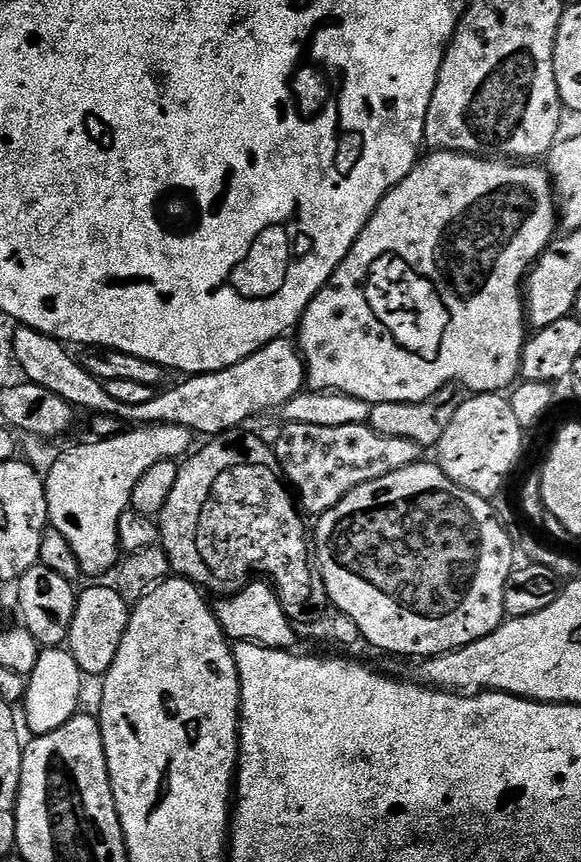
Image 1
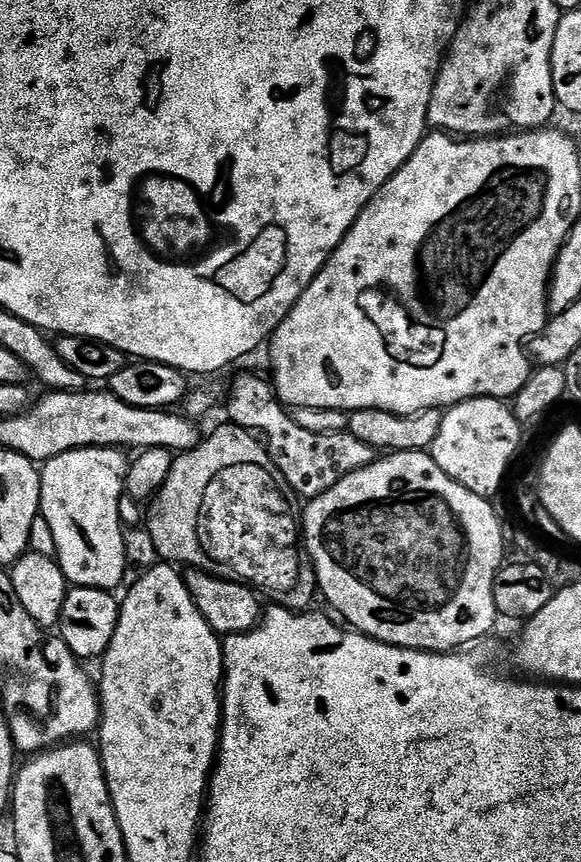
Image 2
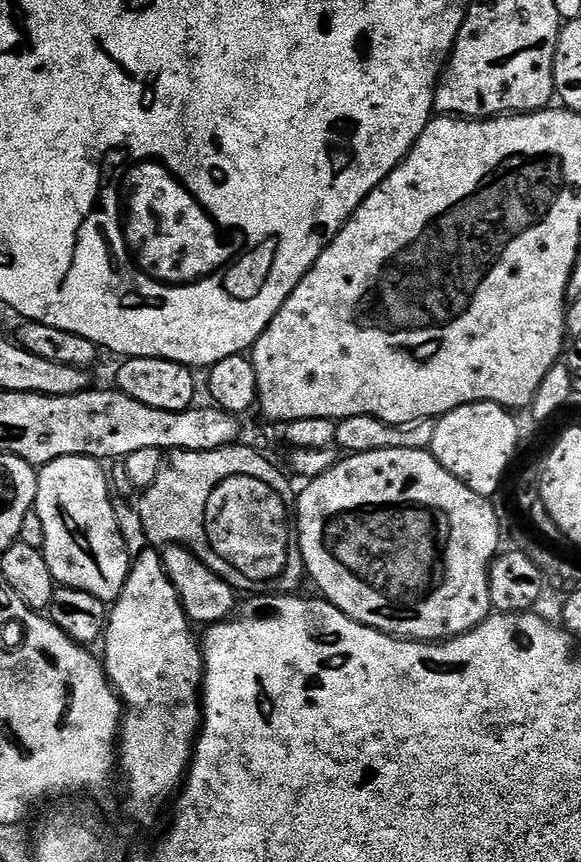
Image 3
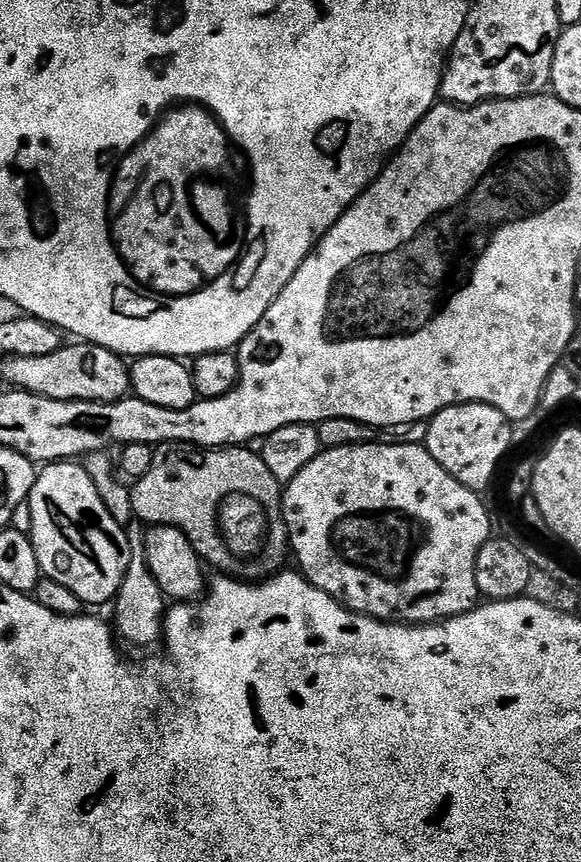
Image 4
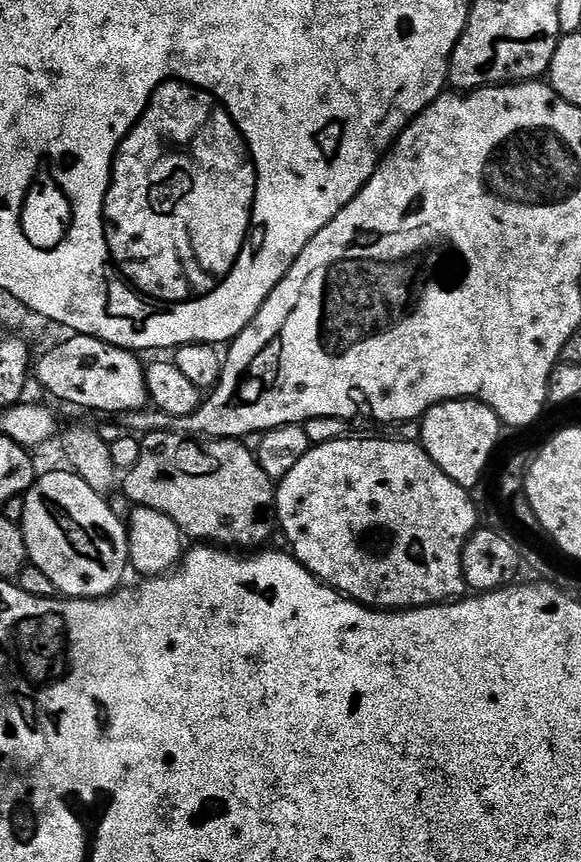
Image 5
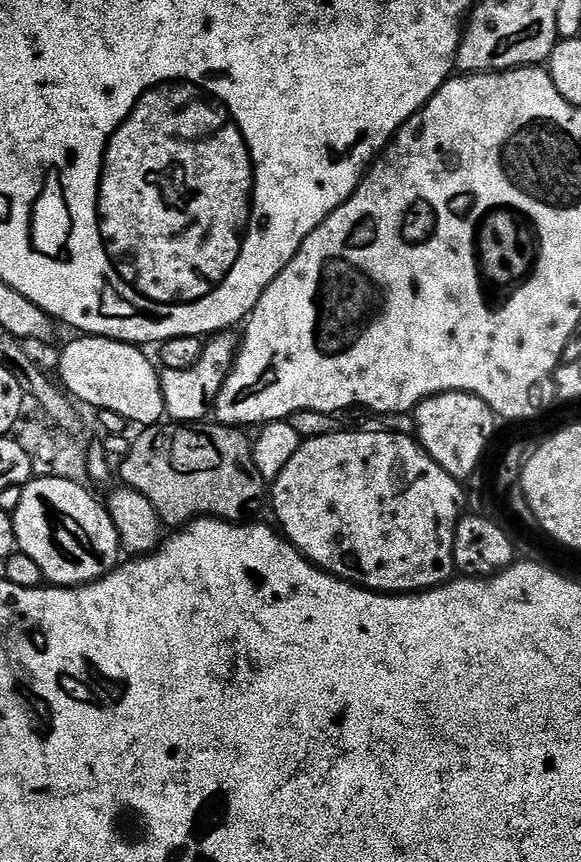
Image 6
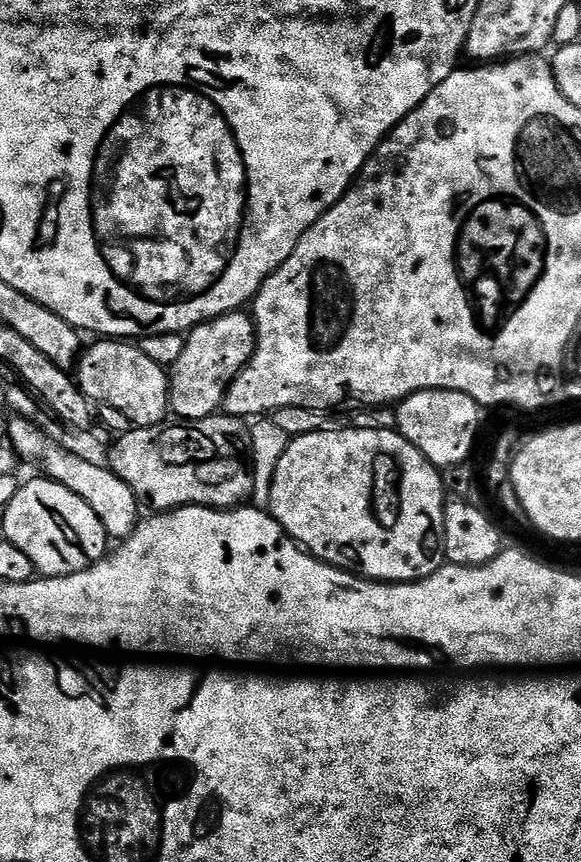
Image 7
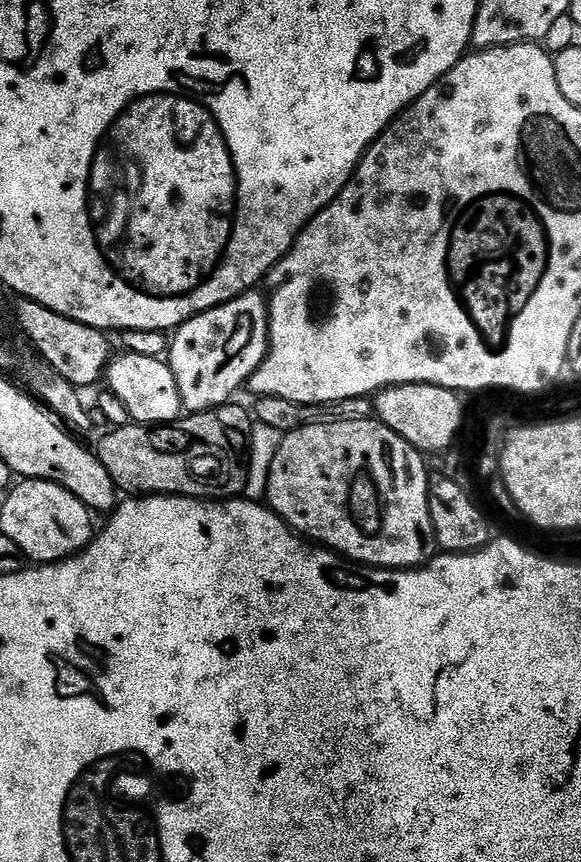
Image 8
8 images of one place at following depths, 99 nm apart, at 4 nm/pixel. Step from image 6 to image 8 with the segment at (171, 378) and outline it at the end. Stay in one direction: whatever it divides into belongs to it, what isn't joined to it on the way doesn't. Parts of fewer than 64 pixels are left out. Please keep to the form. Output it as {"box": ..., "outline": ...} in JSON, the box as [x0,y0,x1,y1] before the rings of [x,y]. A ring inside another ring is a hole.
{"box":[166,292,268,413],"outline":[[[243,292],[230,302],[190,318],[171,333],[166,362],[178,382],[180,403],[189,413],[207,412],[209,408],[229,403],[267,358],[268,300],[258,293]]]}

